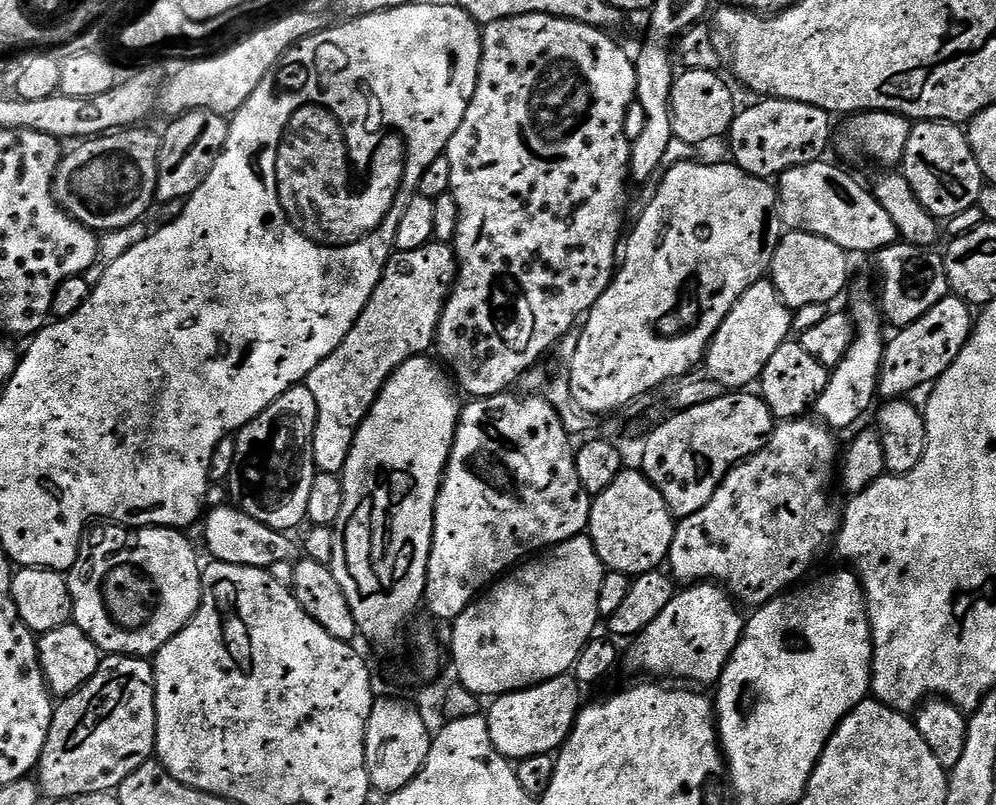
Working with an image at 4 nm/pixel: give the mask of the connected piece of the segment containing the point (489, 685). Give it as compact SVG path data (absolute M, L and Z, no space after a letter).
M585 534L555 544L543 554L513 567L507 575L497 579L490 590L473 600L472 605L451 625L450 660L458 668L459 683L479 698L495 698L569 675L575 669L578 654L593 639L596 620L601 619L598 594L602 590L605 571L591 535Z

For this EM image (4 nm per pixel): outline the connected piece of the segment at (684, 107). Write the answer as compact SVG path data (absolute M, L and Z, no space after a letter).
M693 68L681 71L672 82L672 135L682 142L699 145L711 140L727 137L732 131L732 123L736 117L734 98L732 97L729 81L720 77L719 71L707 72Z

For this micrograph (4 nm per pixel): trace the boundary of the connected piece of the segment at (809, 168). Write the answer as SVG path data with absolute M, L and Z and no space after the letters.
M818 159L813 164L794 166L790 170L781 172L778 177L778 207L780 219L785 229L793 232L805 232L826 238L834 242L834 246L842 246L845 252L869 252L875 254L882 251L886 246L897 243L898 233L894 221L886 210L872 195L867 187L863 188L854 177L832 164L824 164L823 159Z

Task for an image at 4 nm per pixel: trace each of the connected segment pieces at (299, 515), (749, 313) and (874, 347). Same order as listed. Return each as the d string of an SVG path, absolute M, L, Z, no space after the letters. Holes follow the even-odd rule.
M297 386L235 433L234 466L226 481L231 503L275 532L291 533L291 528L307 521L310 485L317 474L312 449L317 418L314 394L306 386Z
M771 279L760 280L726 314L722 326L714 334L706 353L707 375L726 390L744 390L755 385L760 379L766 362L770 362L774 350L789 339L792 332L793 309L787 308L772 285ZM752 384L752 385L748 385Z
M860 280L851 289L852 308L850 315L856 329L856 336L852 340L850 350L838 362L836 368L831 369L826 390L817 398L814 412L827 427L833 430L848 428L856 424L868 412L872 399L877 399L878 385L880 382L880 363L884 360L884 345L886 335L880 329L882 325L882 313L874 299L874 292L868 289L868 284ZM817 412L817 413L816 413Z

